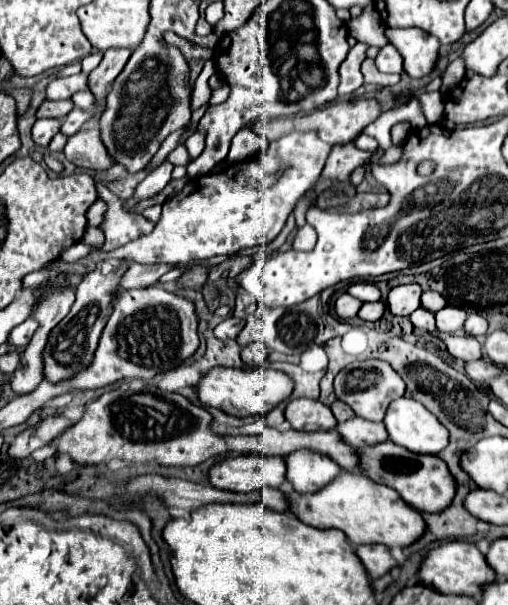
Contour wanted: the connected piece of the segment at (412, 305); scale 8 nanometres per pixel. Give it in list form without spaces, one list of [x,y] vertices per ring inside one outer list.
[[[418,284],[396,286],[388,294],[388,308],[396,316],[410,316],[416,308],[420,308],[422,288]]]

